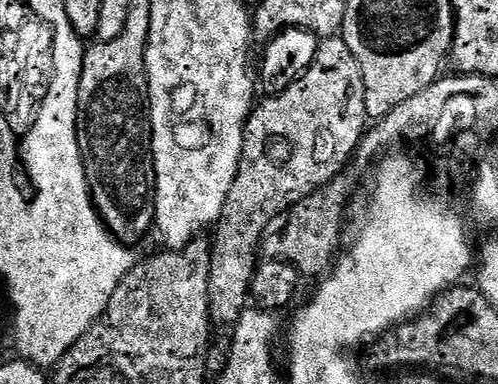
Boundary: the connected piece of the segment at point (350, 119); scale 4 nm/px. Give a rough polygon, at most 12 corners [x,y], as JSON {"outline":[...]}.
{"outline":[[339,35],[245,123],[211,237],[209,319],[236,325],[277,216],[367,132]]}

